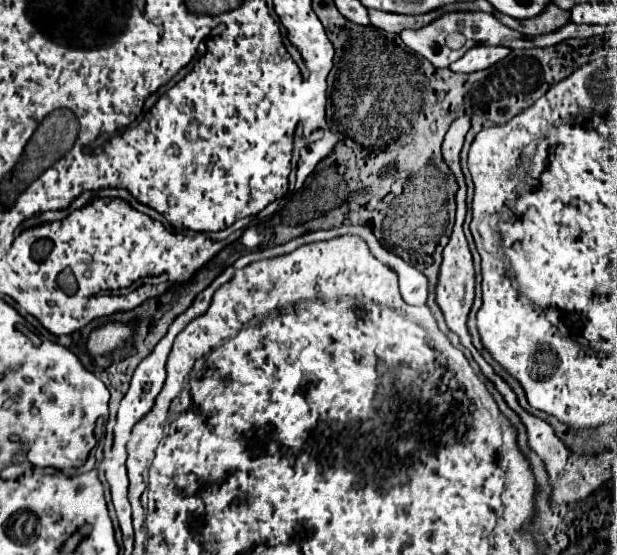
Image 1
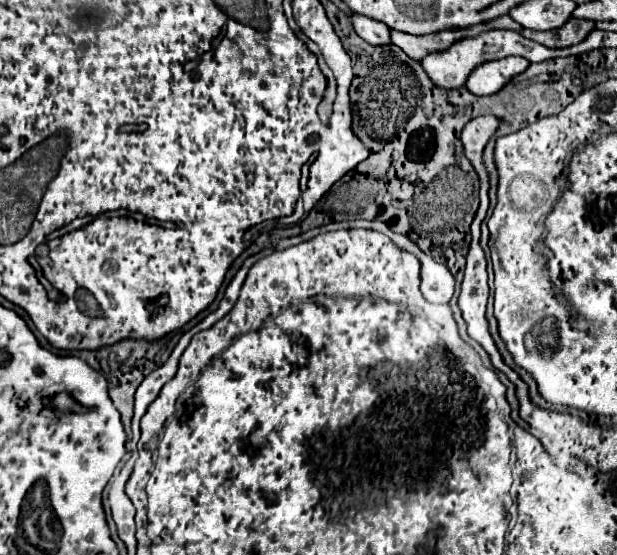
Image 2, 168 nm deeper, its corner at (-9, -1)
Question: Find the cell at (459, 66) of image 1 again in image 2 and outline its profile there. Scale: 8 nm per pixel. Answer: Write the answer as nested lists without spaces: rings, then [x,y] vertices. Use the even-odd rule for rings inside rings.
[[[509,56],[495,62],[485,62],[475,68],[467,80],[467,90],[475,96],[491,96],[505,88],[515,76],[525,72],[529,62],[519,56]]]

